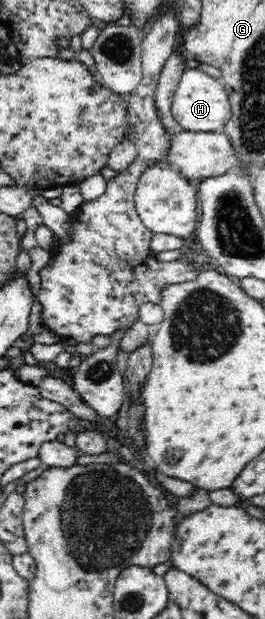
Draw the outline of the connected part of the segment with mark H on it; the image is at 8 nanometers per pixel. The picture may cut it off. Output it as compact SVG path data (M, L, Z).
M194 68L186 69L182 73L172 101L172 114L184 131L217 132L223 130L232 116L228 91L221 80L204 71Z

